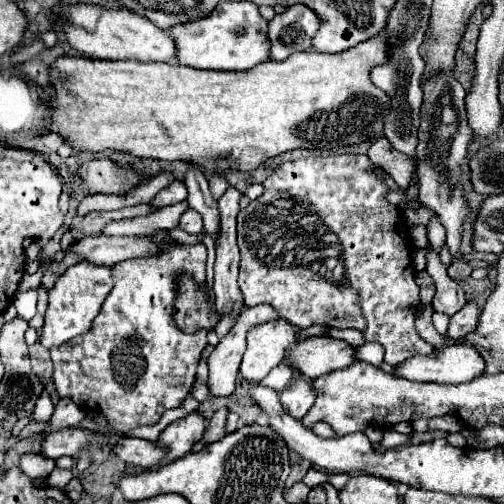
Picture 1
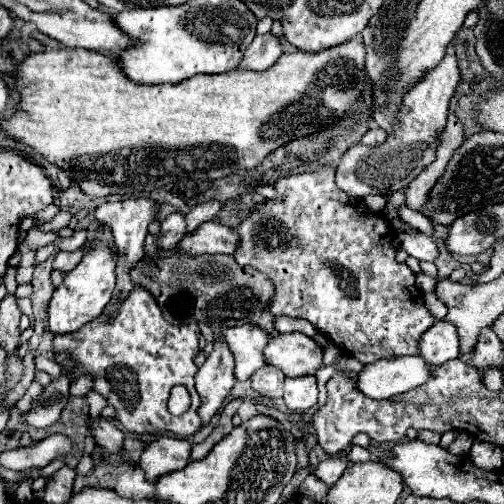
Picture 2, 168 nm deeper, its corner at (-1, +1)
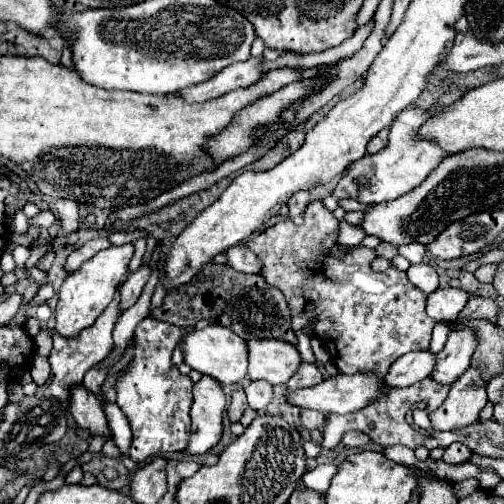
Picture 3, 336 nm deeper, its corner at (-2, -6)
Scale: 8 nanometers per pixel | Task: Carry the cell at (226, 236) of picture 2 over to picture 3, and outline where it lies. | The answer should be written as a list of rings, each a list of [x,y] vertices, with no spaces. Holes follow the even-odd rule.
[[[245,245],[229,247],[225,251],[225,257],[227,257],[229,267],[233,267],[235,271],[241,271],[241,273],[259,273],[259,263],[257,263],[255,255]]]

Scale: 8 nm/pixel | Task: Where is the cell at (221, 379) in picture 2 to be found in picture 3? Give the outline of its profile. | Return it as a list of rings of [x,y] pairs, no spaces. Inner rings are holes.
[[[205,375],[193,387],[193,407],[191,407],[191,439],[187,451],[193,455],[203,455],[221,439],[221,419],[225,409],[225,393],[221,383]]]

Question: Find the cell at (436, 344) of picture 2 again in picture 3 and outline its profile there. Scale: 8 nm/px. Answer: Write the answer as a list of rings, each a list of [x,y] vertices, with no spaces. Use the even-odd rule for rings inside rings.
[[[429,349],[411,351],[391,365],[391,371],[385,375],[385,379],[393,387],[407,387],[429,377],[431,371],[435,369],[435,363],[437,363],[437,355],[431,353]]]

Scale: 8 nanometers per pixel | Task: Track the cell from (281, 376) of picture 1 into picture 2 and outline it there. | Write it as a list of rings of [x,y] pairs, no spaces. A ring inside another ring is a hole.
[[[262,366],[258,372],[254,372],[254,376],[250,376],[250,382],[252,382],[254,392],[276,400],[276,398],[282,398],[284,378],[286,376],[282,374],[282,370],[274,366]]]

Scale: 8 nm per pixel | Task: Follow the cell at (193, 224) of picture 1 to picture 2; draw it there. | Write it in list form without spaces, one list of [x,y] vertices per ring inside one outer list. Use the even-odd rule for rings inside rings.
[[[174,212],[168,218],[164,218],[160,222],[160,232],[156,236],[158,250],[172,250],[184,236],[184,232],[186,232],[186,220],[182,214]]]

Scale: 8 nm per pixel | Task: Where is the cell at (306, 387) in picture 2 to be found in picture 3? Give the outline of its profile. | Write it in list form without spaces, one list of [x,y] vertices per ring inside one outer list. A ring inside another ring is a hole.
[[[303,363],[303,367],[299,367],[299,371],[289,379],[287,383],[287,391],[297,391],[297,389],[307,389],[307,387],[315,387],[317,383],[321,383],[321,371],[315,365]]]

